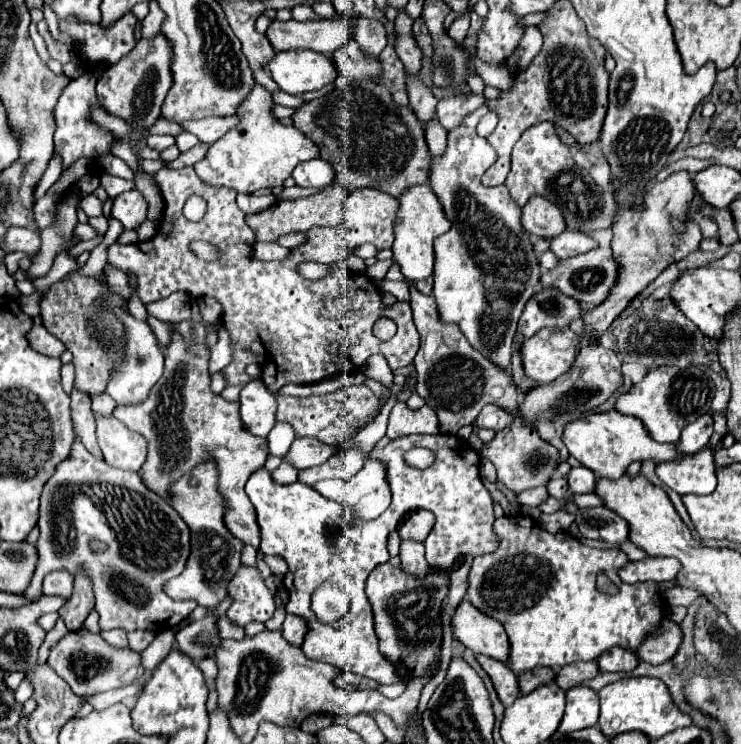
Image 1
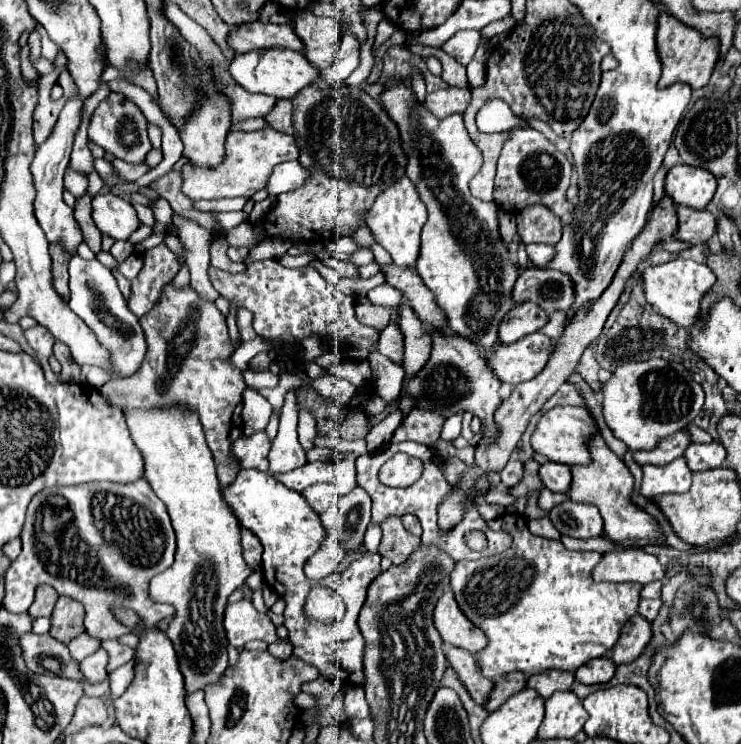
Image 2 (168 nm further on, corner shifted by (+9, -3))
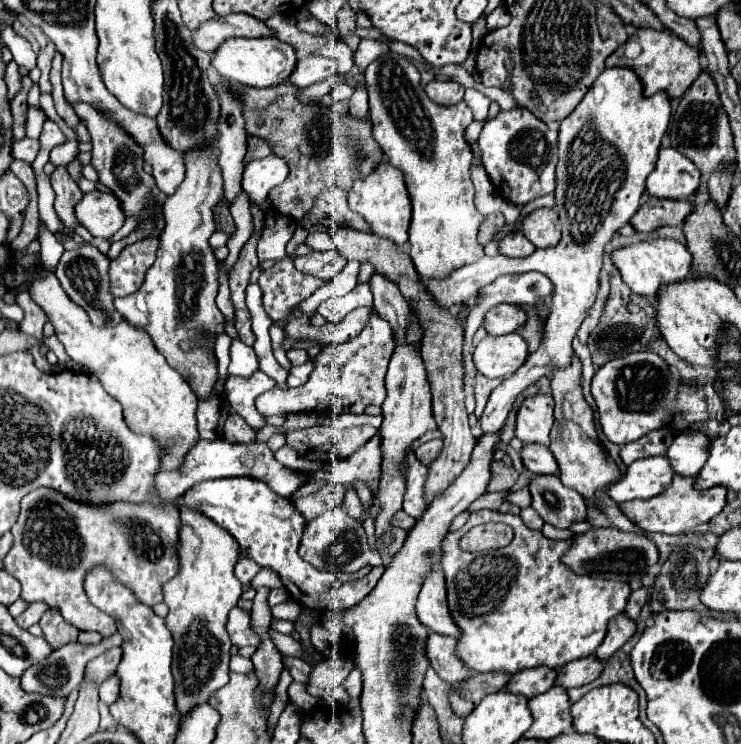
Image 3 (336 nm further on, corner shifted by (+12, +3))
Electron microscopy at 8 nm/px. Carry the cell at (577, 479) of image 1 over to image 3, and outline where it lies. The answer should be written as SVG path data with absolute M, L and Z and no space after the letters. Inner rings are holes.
M526 444L522 448L522 462L534 476L536 474L558 474L558 462L554 460L552 452L546 446Z

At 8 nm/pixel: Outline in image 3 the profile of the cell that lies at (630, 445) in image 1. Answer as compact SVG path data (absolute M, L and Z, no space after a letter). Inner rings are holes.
M550 394L526 398L518 410L516 436L524 444L538 442L542 446L550 446L552 422L554 422L554 402Z

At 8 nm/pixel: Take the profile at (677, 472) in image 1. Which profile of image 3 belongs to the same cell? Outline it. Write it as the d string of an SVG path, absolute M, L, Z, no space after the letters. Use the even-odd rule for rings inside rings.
M666 456L642 458L628 466L626 474L608 488L608 494L618 502L628 502L634 498L652 498L662 494L672 484L672 466L668 466Z

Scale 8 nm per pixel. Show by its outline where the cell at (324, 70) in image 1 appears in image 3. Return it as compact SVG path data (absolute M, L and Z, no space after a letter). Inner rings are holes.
M230 38L216 50L212 66L220 72L222 78L228 78L230 82L268 88L290 78L292 70L296 70L296 52L292 50L292 46L280 42L278 38Z

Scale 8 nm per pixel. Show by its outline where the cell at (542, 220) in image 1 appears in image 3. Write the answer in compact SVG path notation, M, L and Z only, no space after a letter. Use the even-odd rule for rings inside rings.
M538 208L522 218L522 232L536 248L556 246L560 240L560 222L554 208Z

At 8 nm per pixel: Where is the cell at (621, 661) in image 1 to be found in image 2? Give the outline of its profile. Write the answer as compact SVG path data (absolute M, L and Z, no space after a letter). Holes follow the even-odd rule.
M601 656L595 660L589 660L581 668L575 670L575 680L581 684L607 684L615 676L615 664L611 664L611 658Z

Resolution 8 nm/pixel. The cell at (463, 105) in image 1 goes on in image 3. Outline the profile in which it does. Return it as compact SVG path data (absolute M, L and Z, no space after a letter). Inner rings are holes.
M432 80L426 84L424 90L426 90L426 96L440 106L458 104L464 98L464 86L452 80Z

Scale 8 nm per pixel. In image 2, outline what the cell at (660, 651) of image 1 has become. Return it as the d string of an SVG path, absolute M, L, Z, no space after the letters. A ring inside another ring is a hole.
M633 616L623 628L617 644L611 650L611 660L615 664L625 664L627 660L635 660L647 642L651 640L651 622L647 622L643 616Z

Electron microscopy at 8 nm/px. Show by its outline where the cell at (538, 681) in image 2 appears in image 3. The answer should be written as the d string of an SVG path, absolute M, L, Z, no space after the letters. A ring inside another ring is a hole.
M544 666L528 668L528 670L520 670L518 674L514 674L506 690L514 694L524 694L526 698L534 698L550 690L554 682L556 682L556 670L548 670Z

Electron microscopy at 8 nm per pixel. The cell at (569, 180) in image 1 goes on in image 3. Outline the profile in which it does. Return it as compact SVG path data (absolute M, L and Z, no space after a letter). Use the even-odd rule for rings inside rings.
M518 106L510 112L500 112L480 132L478 146L482 152L486 172L494 184L494 190L504 200L522 208L530 200L554 192L558 134L552 132L542 120L538 120L530 110Z

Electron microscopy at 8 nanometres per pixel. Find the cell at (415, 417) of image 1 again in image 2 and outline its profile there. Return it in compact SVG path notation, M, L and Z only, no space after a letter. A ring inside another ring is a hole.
M415 410L411 412L411 416L407 416L407 420L397 428L397 432L393 434L391 442L403 442L403 440L413 440L419 444L427 444L433 446L439 436L441 436L441 428L443 428L445 416L441 412L429 412L429 410Z

